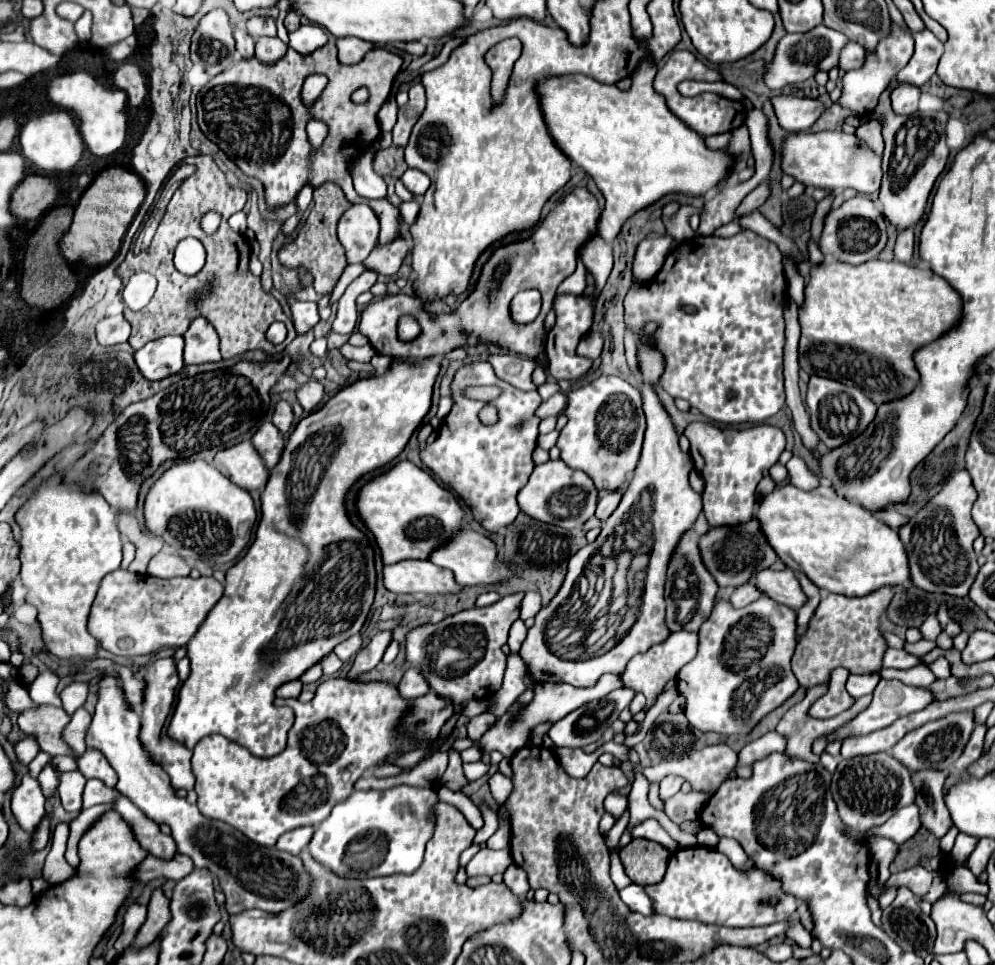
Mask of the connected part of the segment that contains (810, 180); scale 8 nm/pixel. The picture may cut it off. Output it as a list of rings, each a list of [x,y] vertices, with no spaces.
[[[820,131],[820,133],[792,133],[792,135],[788,135],[782,143],[780,169],[806,187],[820,187],[820,189],[852,187],[852,189],[856,189],[860,193],[868,193],[868,195],[876,193],[880,189],[880,181],[882,181],[880,157],[874,155],[864,143],[860,145],[856,135],[846,135],[844,131]]]

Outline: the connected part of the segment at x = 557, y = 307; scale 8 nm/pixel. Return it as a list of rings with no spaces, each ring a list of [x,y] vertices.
[[[560,295],[554,303],[554,311],[556,311],[556,325],[552,329],[552,337],[554,337],[554,347],[548,351],[548,371],[556,381],[578,381],[582,379],[590,367],[592,367],[592,359],[588,357],[580,357],[576,353],[576,347],[580,343],[580,339],[590,331],[592,321],[594,321],[594,307],[592,307],[592,297],[588,295]]]

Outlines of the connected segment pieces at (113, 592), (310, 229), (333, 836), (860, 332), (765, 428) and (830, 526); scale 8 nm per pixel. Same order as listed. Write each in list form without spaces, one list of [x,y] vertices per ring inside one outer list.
[[[116,569],[100,581],[88,615],[88,631],[104,651],[118,657],[152,655],[162,647],[184,647],[222,597],[222,589],[222,583],[214,577],[156,579]]]
[[[325,182],[316,188],[316,205],[310,211],[306,223],[300,227],[296,239],[292,239],[282,251],[280,251],[280,261],[290,267],[306,267],[310,275],[314,277],[314,289],[322,295],[332,293],[340,273],[346,267],[346,257],[344,257],[344,247],[340,245],[336,237],[336,221],[338,217],[350,209],[352,203],[344,197],[342,189],[333,182]]]
[[[396,785],[386,791],[354,791],[346,801],[336,805],[332,809],[328,821],[322,821],[314,837],[308,845],[308,851],[316,861],[322,865],[328,865],[336,875],[340,877],[386,877],[396,873],[414,873],[422,859],[424,859],[424,847],[434,835],[436,819],[432,817],[432,807],[438,803],[438,785],[434,787],[410,787],[410,785]]]
[[[870,259],[860,265],[848,265],[842,261],[812,265],[810,277],[804,285],[804,303],[798,309],[800,321],[800,367],[808,373],[840,381],[850,387],[858,387],[876,405],[894,401],[912,393],[920,383],[912,353],[942,333],[946,333],[960,317],[960,295],[930,269],[912,267],[900,261]]]
[[[696,421],[684,431],[690,441],[690,457],[694,469],[704,479],[704,513],[712,527],[734,527],[752,519],[756,503],[756,485],[762,471],[769,469],[784,451],[784,433],[772,425],[756,425],[748,429],[720,429],[712,423]]]
[[[780,483],[770,495],[758,501],[758,509],[754,515],[760,523],[760,531],[764,533],[768,545],[776,551],[780,561],[794,571],[802,571],[820,589],[846,597],[862,597],[876,587],[902,587],[904,581],[910,581],[908,557],[904,553],[902,541],[898,539],[898,533],[880,523],[864,507],[852,501],[842,501],[842,497],[832,493],[832,489],[828,489],[828,485],[824,483],[812,491],[802,491],[790,483]]]

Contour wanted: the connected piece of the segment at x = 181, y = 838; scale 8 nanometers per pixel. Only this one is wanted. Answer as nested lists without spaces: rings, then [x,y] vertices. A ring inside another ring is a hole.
[[[104,675],[98,683],[98,703],[88,729],[86,745],[100,749],[114,771],[118,773],[118,791],[126,795],[136,807],[140,807],[146,817],[156,823],[168,823],[172,827],[172,837],[178,845],[178,853],[188,855],[194,867],[206,867],[216,873],[220,886],[224,889],[225,908],[230,915],[250,909],[260,909],[267,913],[280,913],[304,897],[310,887],[308,873],[300,865],[300,859],[278,851],[276,847],[260,847],[244,837],[240,831],[232,829],[228,823],[202,817],[196,805],[174,795],[168,775],[148,759],[144,747],[140,747],[140,717],[126,703],[120,679],[116,675]],[[262,889],[268,889],[264,897]]]

